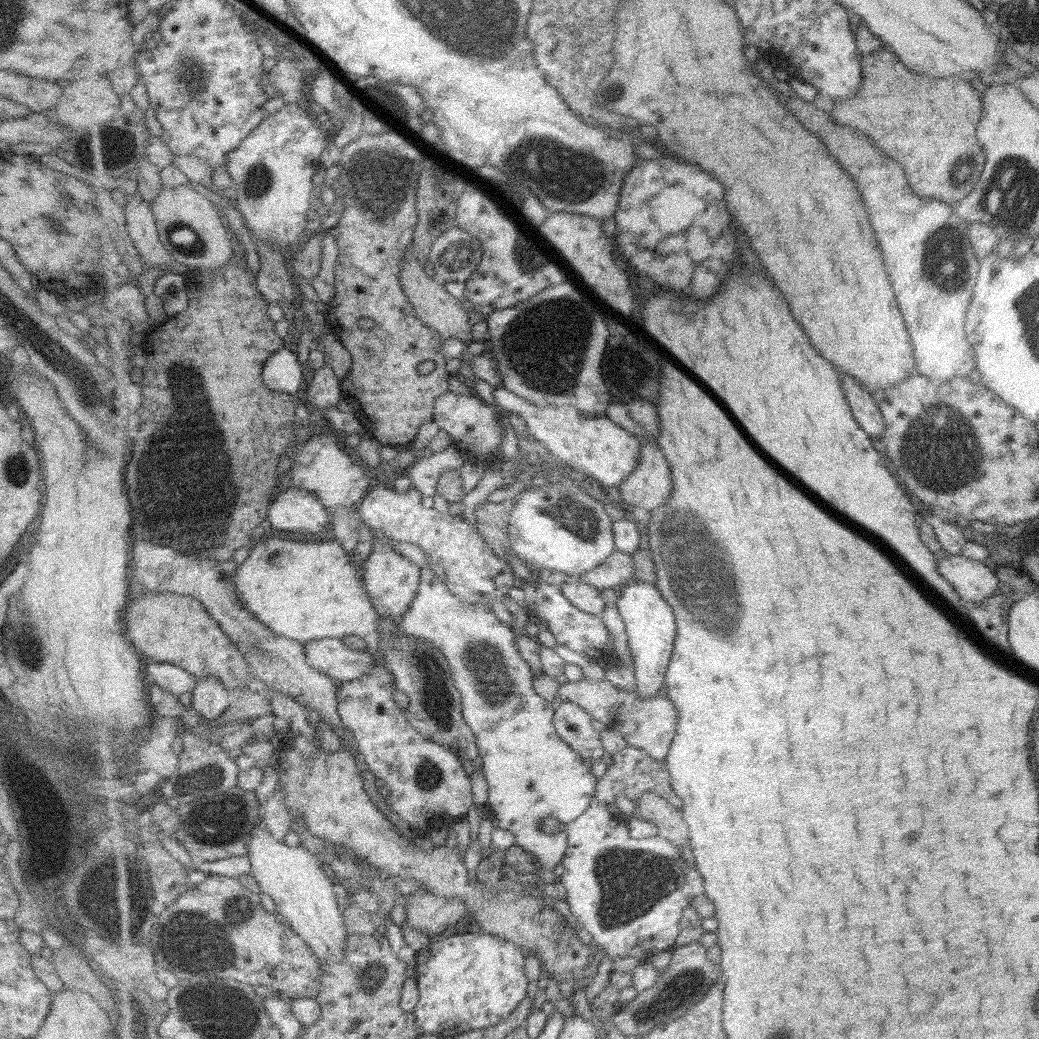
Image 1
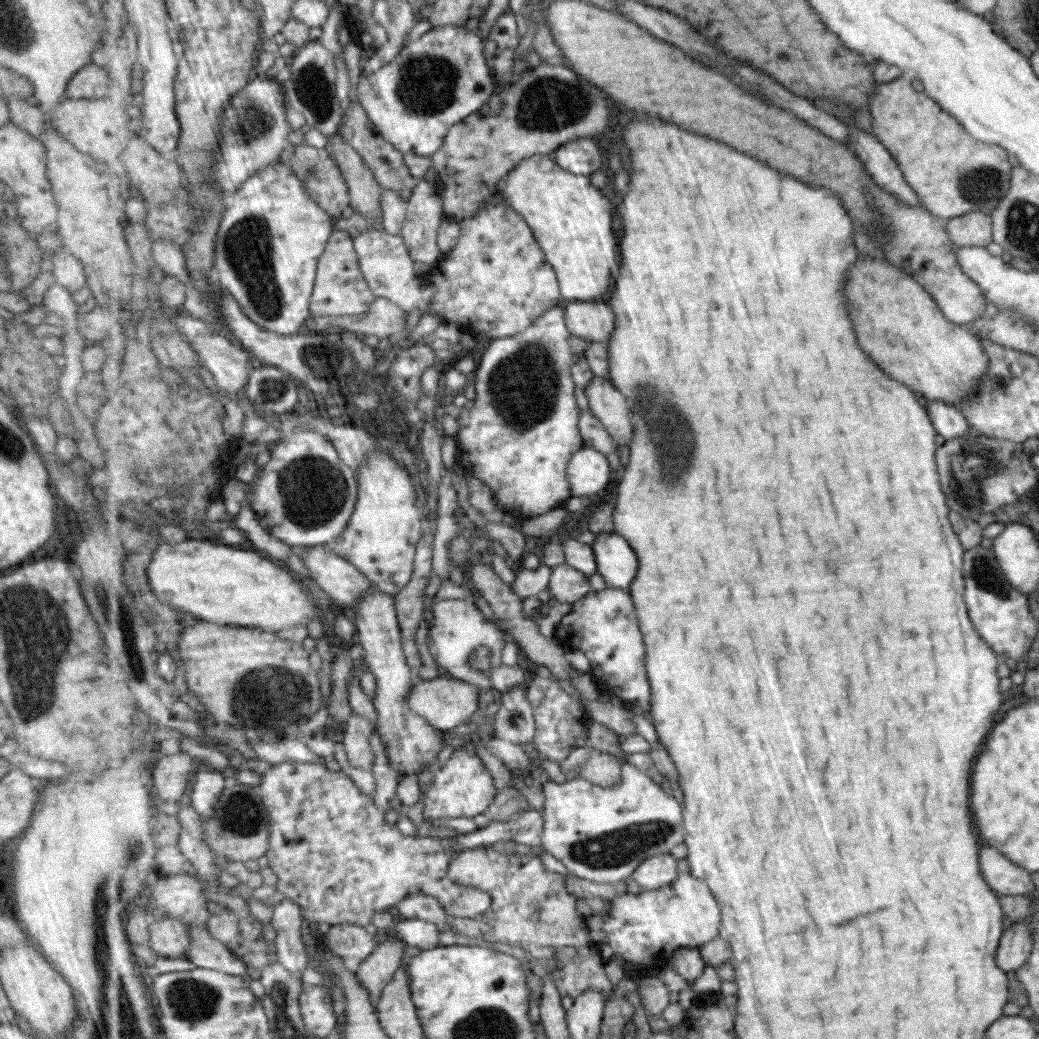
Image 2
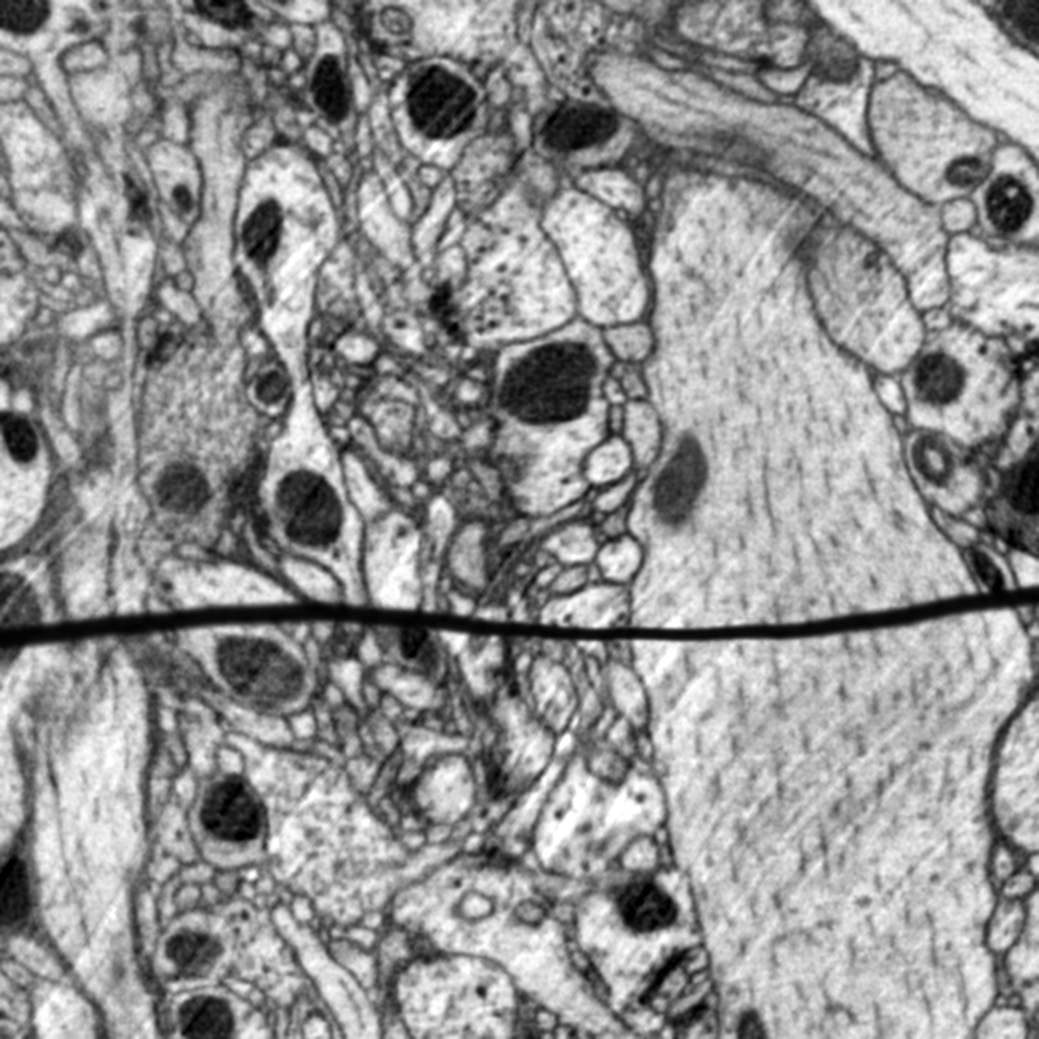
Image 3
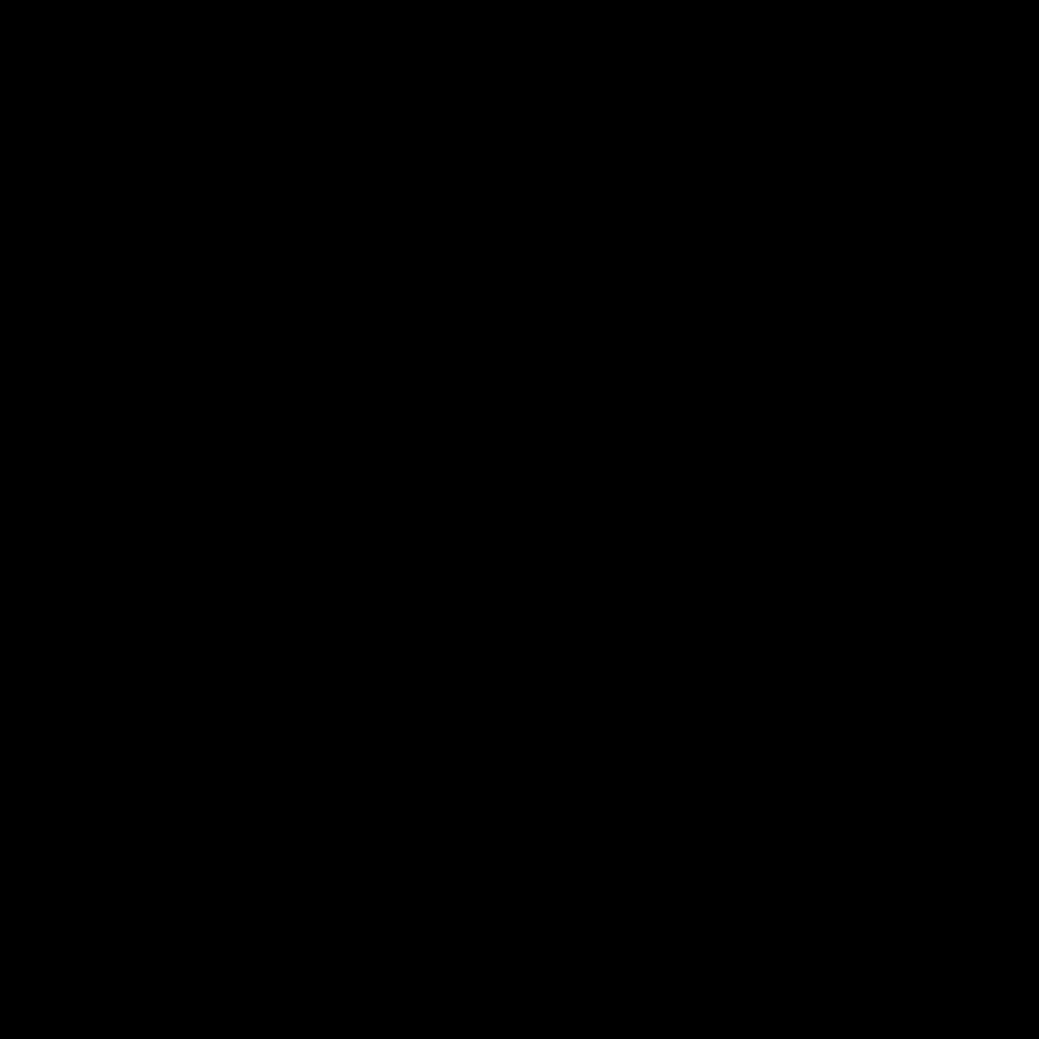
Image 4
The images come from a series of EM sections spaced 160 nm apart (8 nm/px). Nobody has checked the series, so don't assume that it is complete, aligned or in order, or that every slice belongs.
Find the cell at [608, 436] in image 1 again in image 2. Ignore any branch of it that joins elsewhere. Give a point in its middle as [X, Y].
[590, 471]

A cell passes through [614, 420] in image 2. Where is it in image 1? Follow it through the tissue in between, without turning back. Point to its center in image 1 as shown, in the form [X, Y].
[654, 481]

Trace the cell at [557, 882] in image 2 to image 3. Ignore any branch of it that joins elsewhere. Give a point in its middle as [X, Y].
[538, 959]

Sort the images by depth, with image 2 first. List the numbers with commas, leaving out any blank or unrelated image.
2, 3, 1

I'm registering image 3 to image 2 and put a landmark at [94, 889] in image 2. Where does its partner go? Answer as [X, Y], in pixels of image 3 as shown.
[105, 894]

